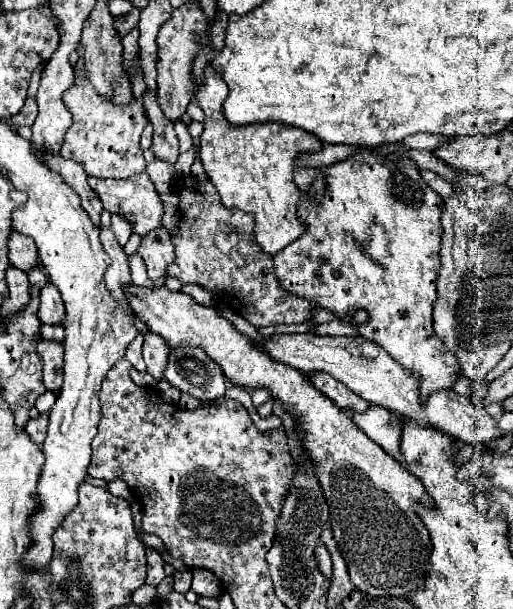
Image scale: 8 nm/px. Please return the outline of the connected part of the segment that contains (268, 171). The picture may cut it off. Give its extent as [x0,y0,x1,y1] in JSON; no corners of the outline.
[195,68,323,256]

